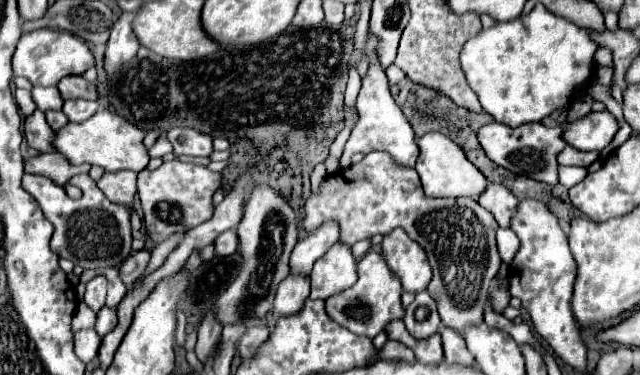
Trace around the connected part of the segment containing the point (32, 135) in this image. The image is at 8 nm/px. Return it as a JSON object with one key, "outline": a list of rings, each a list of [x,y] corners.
{"outline":[[[36,108],[34,114],[24,118],[24,136],[26,136],[28,144],[32,148],[36,148],[38,152],[54,152],[52,150],[54,130],[48,126],[42,110]]]}

